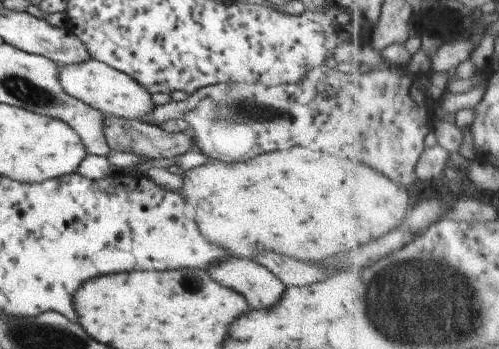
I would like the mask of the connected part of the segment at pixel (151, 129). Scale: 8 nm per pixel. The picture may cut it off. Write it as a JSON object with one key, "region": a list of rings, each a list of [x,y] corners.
{"region":[[[114,115],[105,116],[105,137],[108,146],[113,151],[134,153],[151,158],[172,158],[180,156],[188,150],[194,150],[195,140],[190,130],[179,133],[165,132],[160,127],[142,122],[138,119],[121,119]]]}

